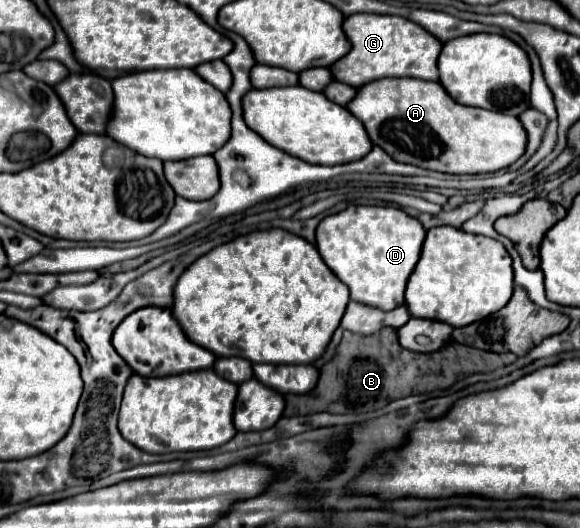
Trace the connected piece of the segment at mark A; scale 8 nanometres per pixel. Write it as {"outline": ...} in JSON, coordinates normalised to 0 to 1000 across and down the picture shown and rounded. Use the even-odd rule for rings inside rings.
{"outline":[[[652,150],[614,169],[610,188],[597,206],[628,233],[641,275],[659,278],[676,301],[690,309],[721,313],[762,328],[848,328],[848,324],[797,324],[797,320],[869,320],[883,313],[907,282],[907,248],[890,222],[862,218],[859,210],[790,199],[762,161],[728,150]]]}

